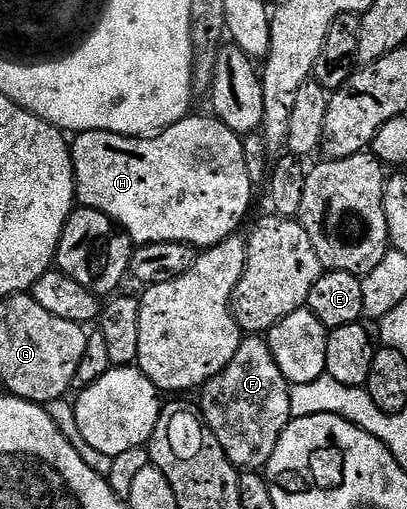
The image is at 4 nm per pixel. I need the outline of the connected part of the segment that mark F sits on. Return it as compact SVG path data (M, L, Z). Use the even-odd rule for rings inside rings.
M260 336L245 337L238 352L234 352L234 360L218 376L204 383L202 393L198 406L204 425L212 429L228 459L248 472L267 467L282 432L293 419L290 384L282 376L267 341Z

